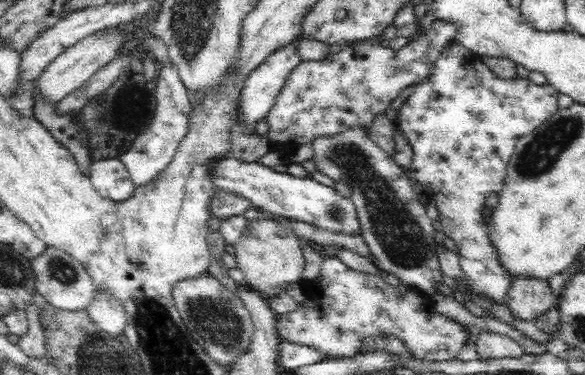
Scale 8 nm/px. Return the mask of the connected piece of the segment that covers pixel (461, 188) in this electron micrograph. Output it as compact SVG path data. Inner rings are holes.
M457 41L444 43L444 49L433 64L428 79L416 84L413 94L397 110L395 124L405 132L413 149L413 160L408 171L414 173L423 187L424 195L436 205L441 223L440 233L456 242L460 267L466 274L468 284L476 292L486 292L490 298L500 301L507 297L514 274L502 264L482 211L486 207L486 197L494 193L499 195L503 190L516 142L558 111L556 97L559 91L550 83L537 85L528 77L502 79L482 63L482 58Z

